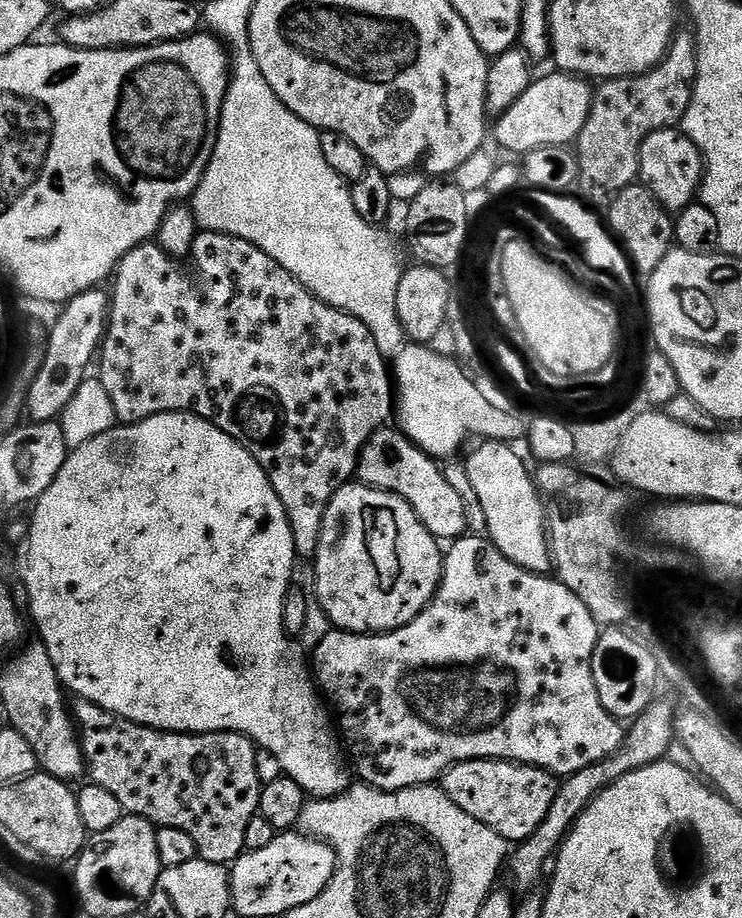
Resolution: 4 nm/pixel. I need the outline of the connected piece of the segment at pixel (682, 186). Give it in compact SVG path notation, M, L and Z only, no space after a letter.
M664 128L650 134L646 142L642 142L640 176L644 187L652 191L654 198L658 198L658 202L668 213L679 214L697 199L700 181L704 178L704 157L698 146L694 146L694 142L690 142L683 131Z

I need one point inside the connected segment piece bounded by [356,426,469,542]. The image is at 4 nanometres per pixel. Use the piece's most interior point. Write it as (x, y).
(391, 461)

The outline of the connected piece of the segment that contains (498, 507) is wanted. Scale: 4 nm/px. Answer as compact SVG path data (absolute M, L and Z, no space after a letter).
M480 440L477 448L462 460L466 477L477 494L483 527L487 530L487 539L491 540L500 553L519 568L528 572L548 574L553 571L551 550L549 548L548 525L545 521L545 503L537 489L533 473L524 465L524 460L515 452L511 443L503 440Z

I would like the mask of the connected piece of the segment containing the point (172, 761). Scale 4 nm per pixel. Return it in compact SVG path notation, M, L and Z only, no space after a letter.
M77 699L75 703L70 715L80 737L80 749L84 751L87 779L102 786L102 790L110 790L122 802L127 815L140 816L157 828L186 830L194 838L199 859L206 862L228 866L246 851L246 830L250 818L260 811L262 787L256 765L258 748L249 736L240 732L161 732L159 728L147 728L110 714L89 700Z

